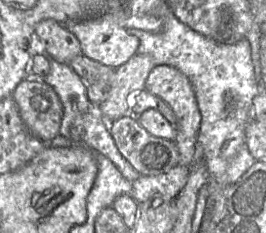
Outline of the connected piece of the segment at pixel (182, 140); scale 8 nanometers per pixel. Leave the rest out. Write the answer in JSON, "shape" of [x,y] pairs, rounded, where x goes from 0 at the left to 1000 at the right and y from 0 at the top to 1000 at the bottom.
{"shape":[[[586,279],[560,313],[545,378],[571,403],[613,425],[650,472],[662,502],[662,584],[654,618],[673,661],[673,708],[718,712],[744,622],[744,567],[756,528],[756,485],[737,433],[726,373],[703,335],[669,296],[635,279]]]}

